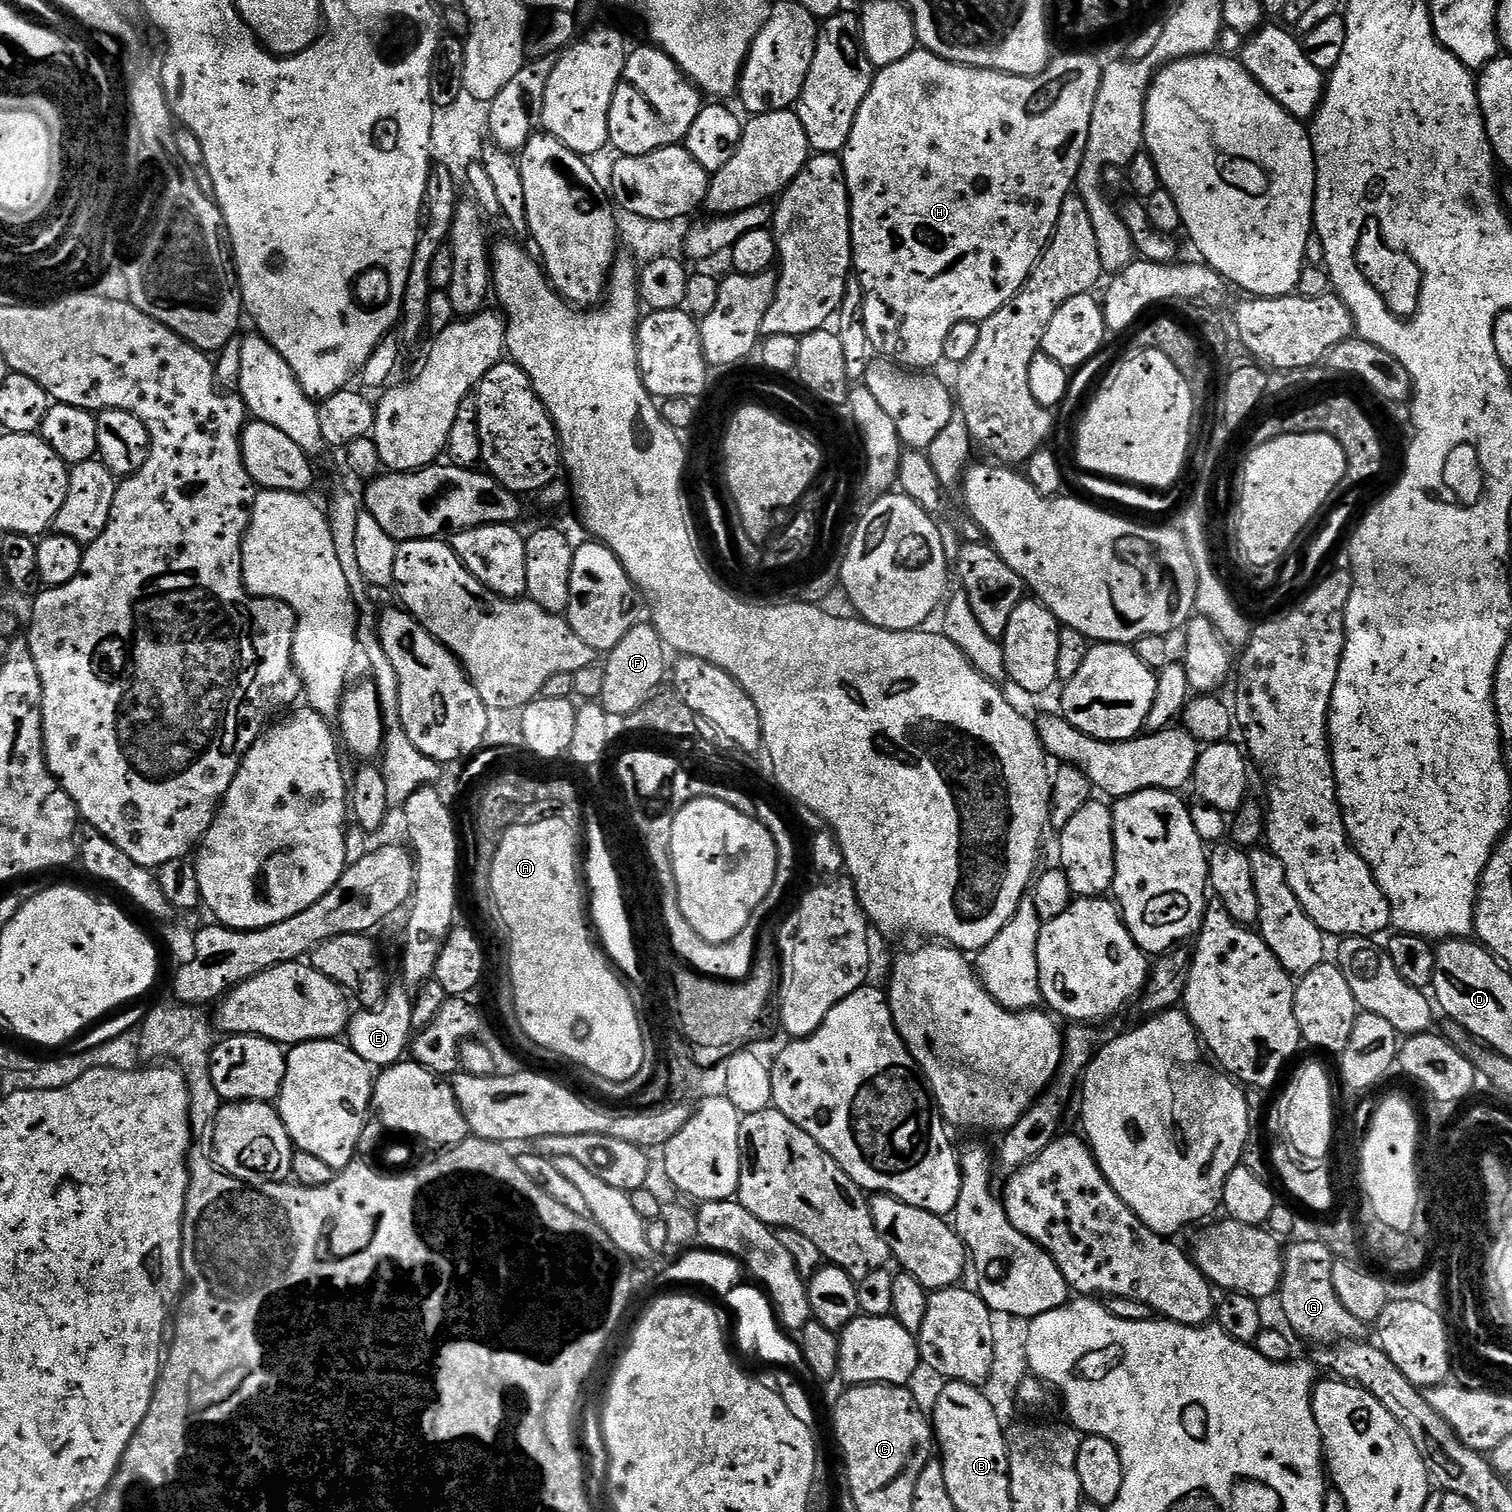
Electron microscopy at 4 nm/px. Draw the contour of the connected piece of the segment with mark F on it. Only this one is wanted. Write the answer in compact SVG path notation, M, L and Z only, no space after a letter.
M638 622L631 628L630 633L618 642L618 646L607 655L604 662L604 676L602 694L599 703L610 716L628 715L638 709L659 688L663 678L665 680L666 646L655 627L650 622Z

